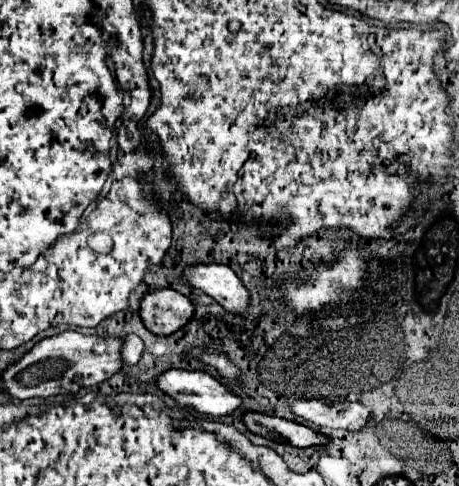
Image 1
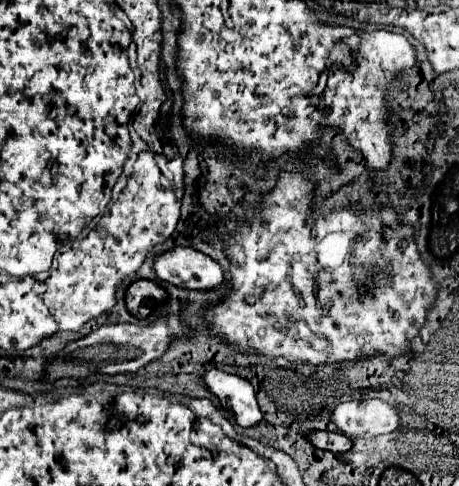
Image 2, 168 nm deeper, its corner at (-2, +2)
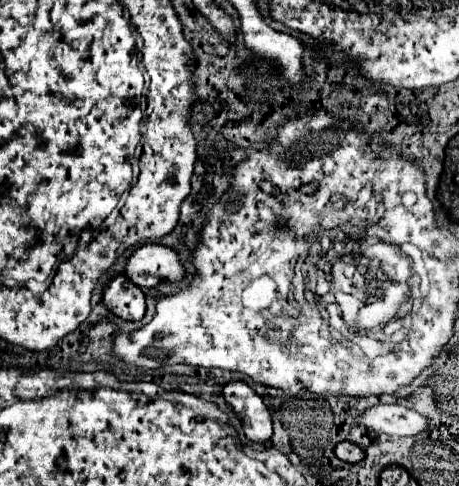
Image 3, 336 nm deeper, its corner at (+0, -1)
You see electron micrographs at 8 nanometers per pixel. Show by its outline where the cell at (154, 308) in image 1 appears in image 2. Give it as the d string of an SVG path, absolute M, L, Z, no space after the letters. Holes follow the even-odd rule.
M135 280L125 290L125 304L129 314L143 320L151 314L155 306L159 306L167 298L167 292L153 280Z

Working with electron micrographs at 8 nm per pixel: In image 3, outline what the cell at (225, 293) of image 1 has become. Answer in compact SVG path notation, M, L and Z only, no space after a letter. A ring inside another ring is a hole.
M147 243L129 257L125 275L139 287L155 287L161 281L181 283L185 279L185 267L175 249Z

